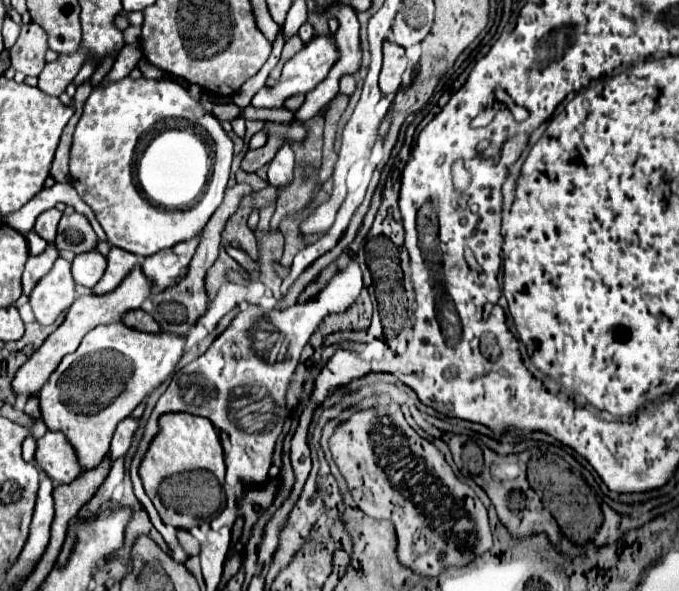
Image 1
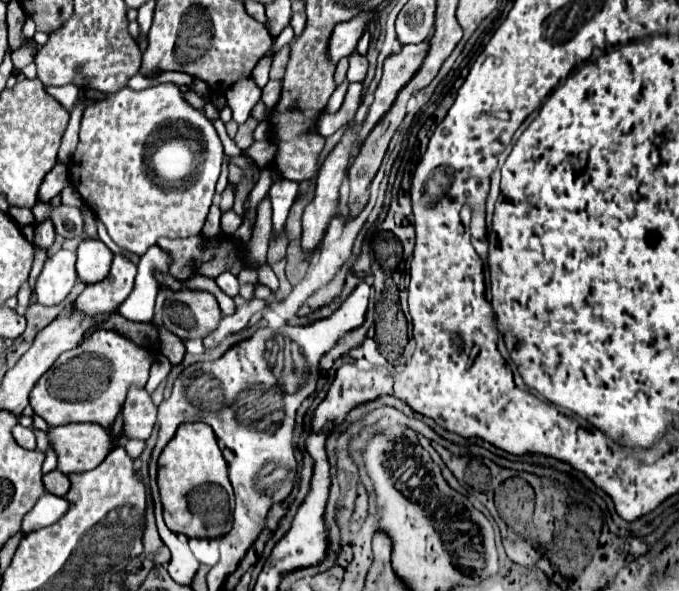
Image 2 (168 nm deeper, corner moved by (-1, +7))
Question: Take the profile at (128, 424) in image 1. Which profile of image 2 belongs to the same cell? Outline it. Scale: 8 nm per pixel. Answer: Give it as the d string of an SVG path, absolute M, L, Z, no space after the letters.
M131 388L123 406L123 436L127 440L147 440L155 426L157 406L145 390Z

